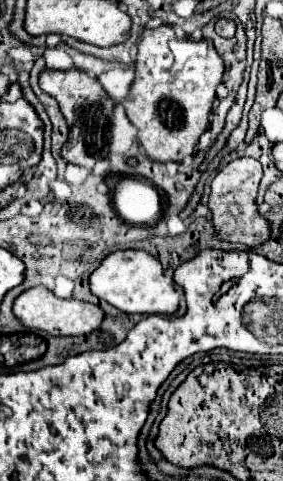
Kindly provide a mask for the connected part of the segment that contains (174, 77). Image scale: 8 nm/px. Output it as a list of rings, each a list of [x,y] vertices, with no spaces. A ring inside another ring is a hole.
[[[171,26],[143,30],[143,40],[137,44],[135,80],[129,96],[123,100],[127,118],[139,130],[139,144],[155,162],[183,162],[183,158],[195,154],[199,136],[209,128],[209,114],[217,98],[215,90],[223,82],[225,72],[225,64],[213,44],[199,64],[185,64],[175,72],[175,58],[167,46],[173,38],[177,36]]]

